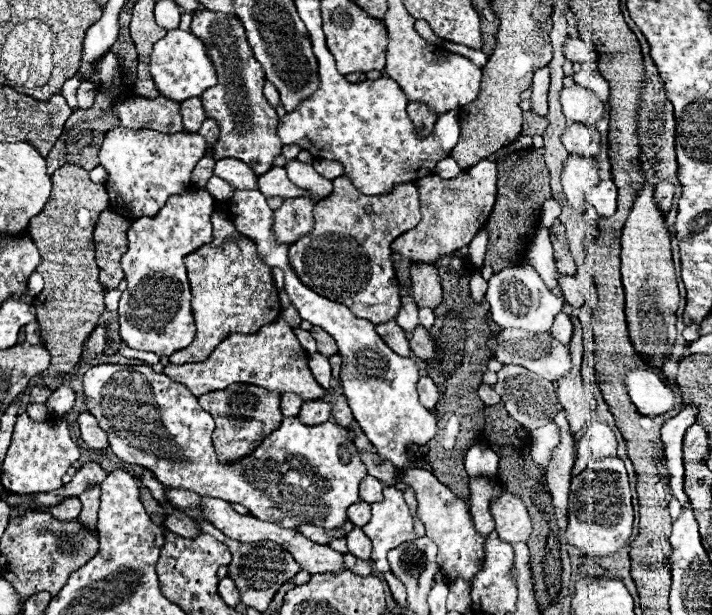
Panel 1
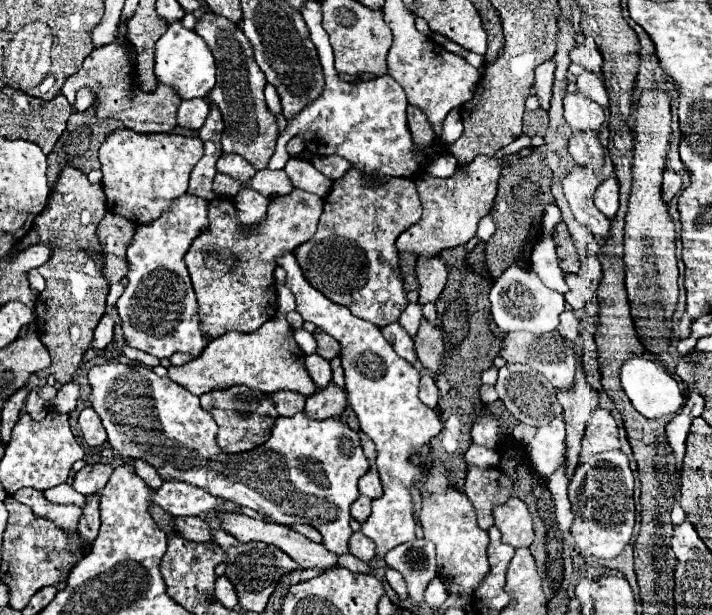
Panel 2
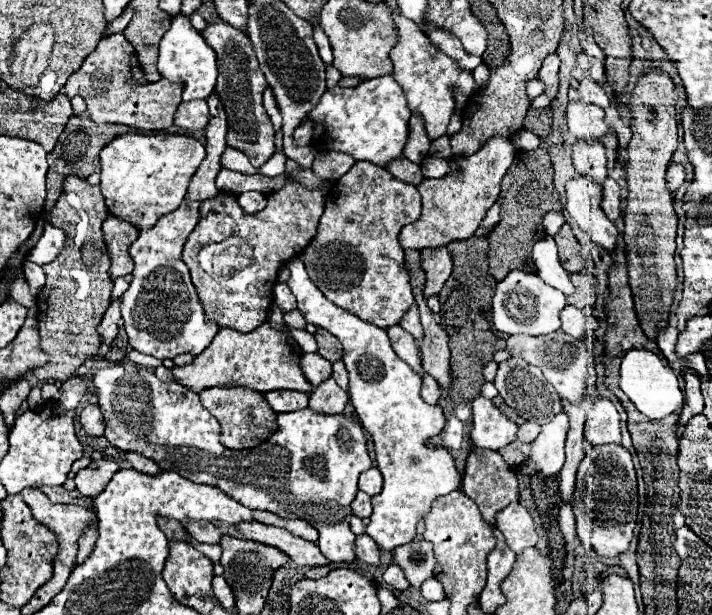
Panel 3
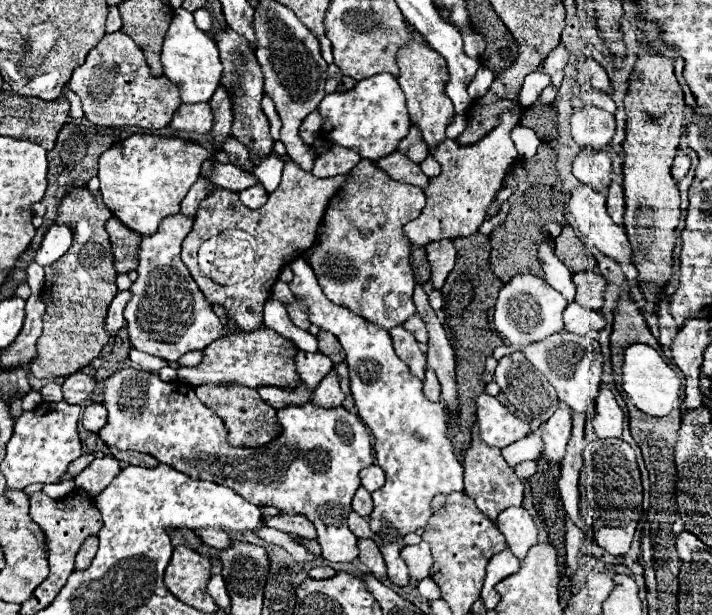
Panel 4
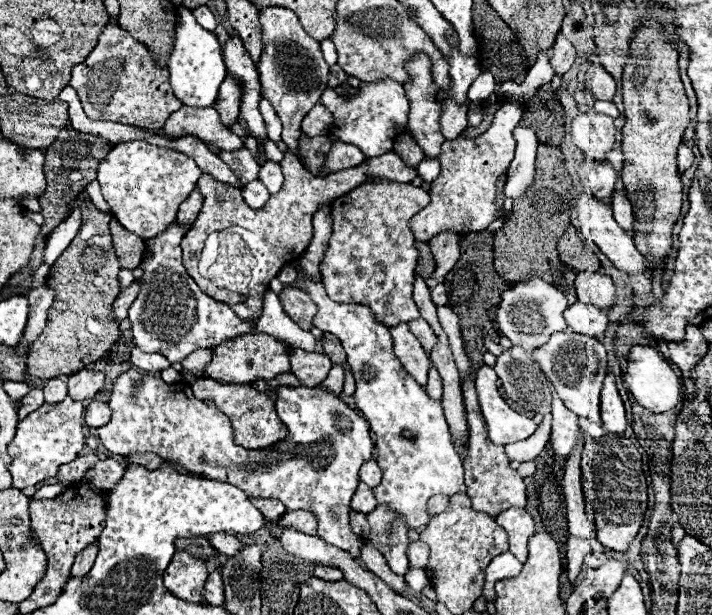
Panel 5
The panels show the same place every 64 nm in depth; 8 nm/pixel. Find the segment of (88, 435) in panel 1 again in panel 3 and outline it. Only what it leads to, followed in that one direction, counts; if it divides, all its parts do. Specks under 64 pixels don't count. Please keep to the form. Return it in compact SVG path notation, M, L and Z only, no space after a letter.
M96 404L92 406L86 406L80 414L80 422L84 426L84 430L90 434L90 436L102 436L104 434L104 416L100 412L100 408Z

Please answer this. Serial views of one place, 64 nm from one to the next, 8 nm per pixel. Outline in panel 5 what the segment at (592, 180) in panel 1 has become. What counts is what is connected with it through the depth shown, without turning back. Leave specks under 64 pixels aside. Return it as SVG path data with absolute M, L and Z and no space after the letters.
M582 192L574 204L576 212L578 212L578 220L580 220L580 228L584 232L584 236L588 240L592 240L608 258L610 262L624 274L644 274L646 272L646 262L644 262L644 256L638 252L636 244L634 244L634 238L622 230L614 216L612 216L612 210L608 208L608 204L602 204L592 192Z

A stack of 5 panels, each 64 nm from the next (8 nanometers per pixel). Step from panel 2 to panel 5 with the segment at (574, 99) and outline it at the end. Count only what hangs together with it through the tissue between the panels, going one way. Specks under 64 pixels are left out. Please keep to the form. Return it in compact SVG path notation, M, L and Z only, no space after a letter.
M586 112L574 118L572 122L572 140L574 144L594 160L606 160L608 152L614 150L616 144L616 126L614 118L598 114L598 112Z

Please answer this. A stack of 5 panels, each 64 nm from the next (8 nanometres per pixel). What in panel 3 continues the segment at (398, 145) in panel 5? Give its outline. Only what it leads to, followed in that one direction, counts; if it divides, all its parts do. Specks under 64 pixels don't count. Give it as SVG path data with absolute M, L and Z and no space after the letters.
M412 114L410 118L410 134L408 134L408 142L404 144L404 150L402 154L420 164L426 156L428 156L428 148L430 148L430 140L426 136L426 130L424 130L424 124L422 124L422 118L418 114Z

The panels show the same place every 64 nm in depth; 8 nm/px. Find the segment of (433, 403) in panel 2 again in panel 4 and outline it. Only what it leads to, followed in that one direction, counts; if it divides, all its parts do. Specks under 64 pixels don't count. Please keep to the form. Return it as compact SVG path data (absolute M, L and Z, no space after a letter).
M426 372L426 380L424 380L424 394L428 400L438 402L440 400L440 382L436 378L436 372Z

